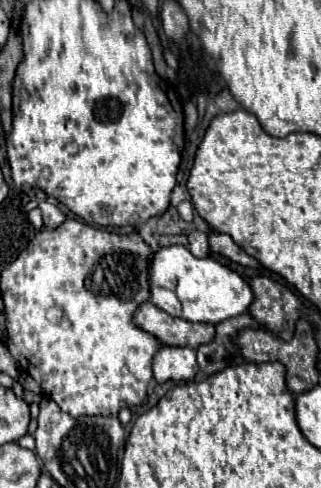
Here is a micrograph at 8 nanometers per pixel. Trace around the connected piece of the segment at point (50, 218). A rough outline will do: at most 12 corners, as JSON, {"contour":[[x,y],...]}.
{"contour":[[46,194],[38,198],[46,228],[56,228],[66,220]]}

